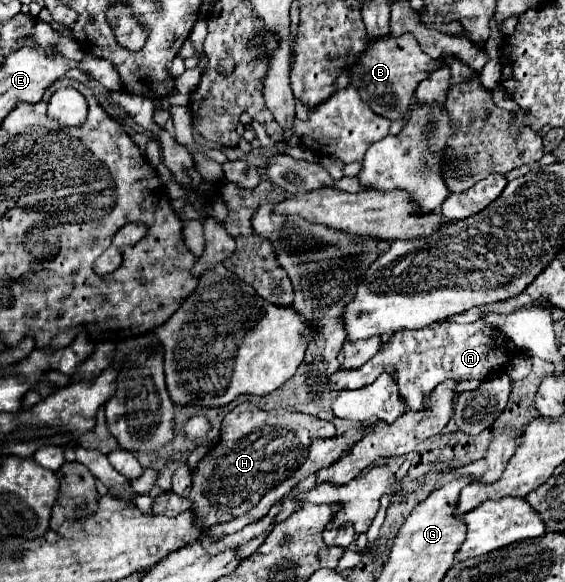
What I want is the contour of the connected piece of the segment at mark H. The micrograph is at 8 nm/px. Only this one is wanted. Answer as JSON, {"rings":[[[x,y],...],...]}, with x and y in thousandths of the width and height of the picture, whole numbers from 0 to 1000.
{"rings":[[[427,692],[398,713],[388,761],[349,796],[338,847],[331,854],[313,854],[306,844],[292,844],[271,857],[267,878],[271,885],[342,878],[345,902],[359,912],[381,899],[409,895],[448,875],[476,840],[504,826],[512,809],[536,799],[554,754],[579,751],[593,751],[593,734],[582,723],[504,703],[462,706],[444,692]]]}

